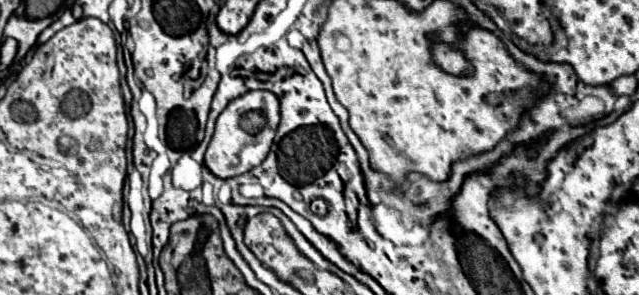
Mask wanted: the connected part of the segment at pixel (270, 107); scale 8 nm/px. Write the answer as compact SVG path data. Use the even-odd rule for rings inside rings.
M247 91L233 99L217 117L213 139L205 153L205 165L221 179L237 177L257 167L269 153L279 125L279 99L271 91Z

